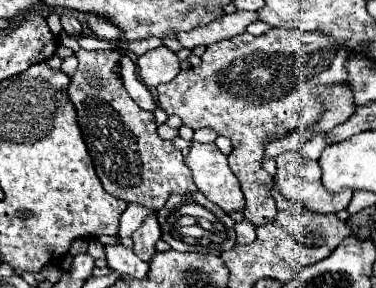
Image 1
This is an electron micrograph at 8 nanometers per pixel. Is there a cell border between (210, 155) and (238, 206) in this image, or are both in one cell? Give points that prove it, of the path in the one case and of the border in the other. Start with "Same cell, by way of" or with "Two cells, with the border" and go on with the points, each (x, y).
Same cell, by way of (211, 179), (223, 193)

